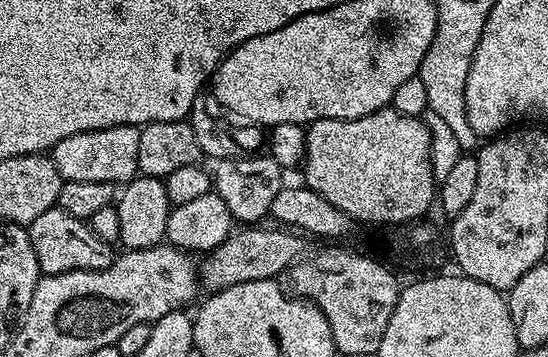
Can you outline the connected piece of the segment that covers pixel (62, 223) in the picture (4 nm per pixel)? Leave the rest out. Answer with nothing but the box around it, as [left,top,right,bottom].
[26,205,113,275]

